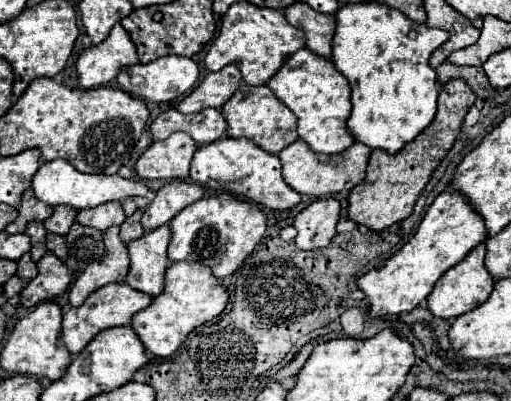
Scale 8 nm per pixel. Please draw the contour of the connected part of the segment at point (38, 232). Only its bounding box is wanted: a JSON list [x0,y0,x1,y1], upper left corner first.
[26,222,46,262]

